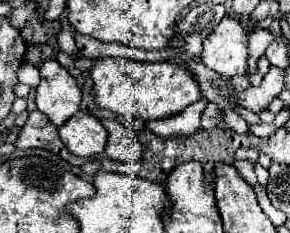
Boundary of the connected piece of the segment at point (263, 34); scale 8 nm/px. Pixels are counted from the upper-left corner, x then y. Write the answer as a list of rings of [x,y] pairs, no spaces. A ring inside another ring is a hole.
[[[257,30],[255,34],[249,36],[249,42],[251,42],[251,56],[249,56],[249,74],[255,72],[255,62],[257,58],[261,58],[265,54],[265,48],[269,46],[269,42],[273,40],[273,34],[269,30]]]

